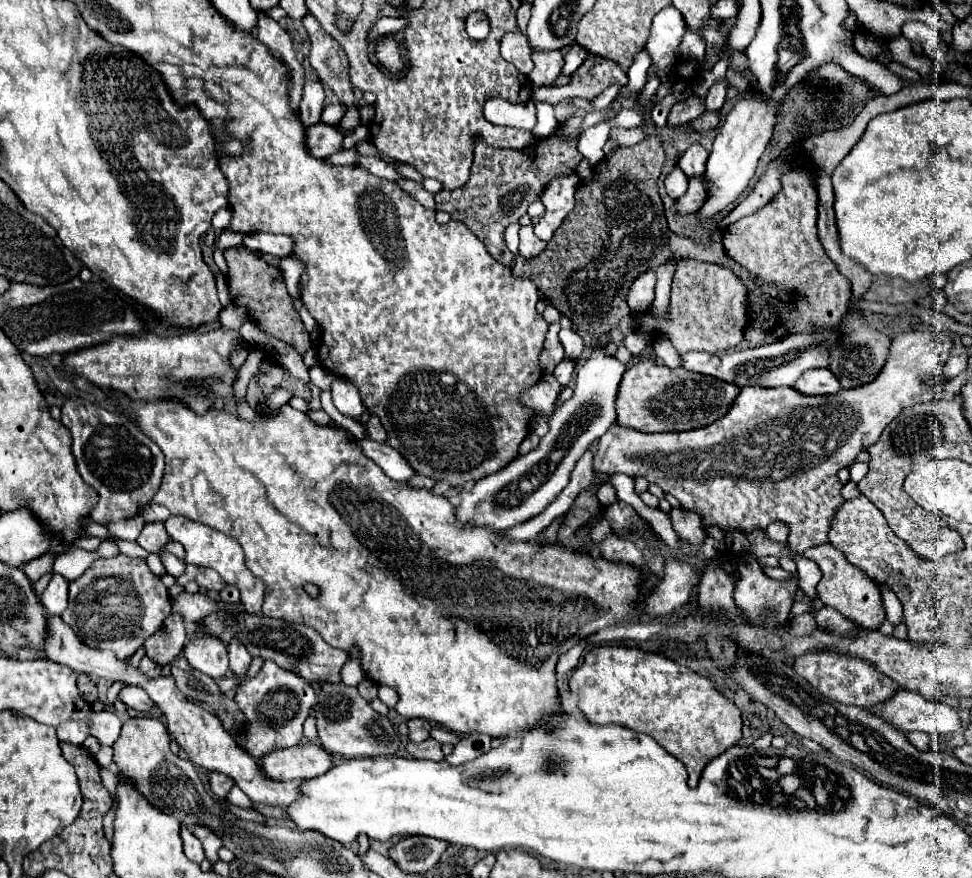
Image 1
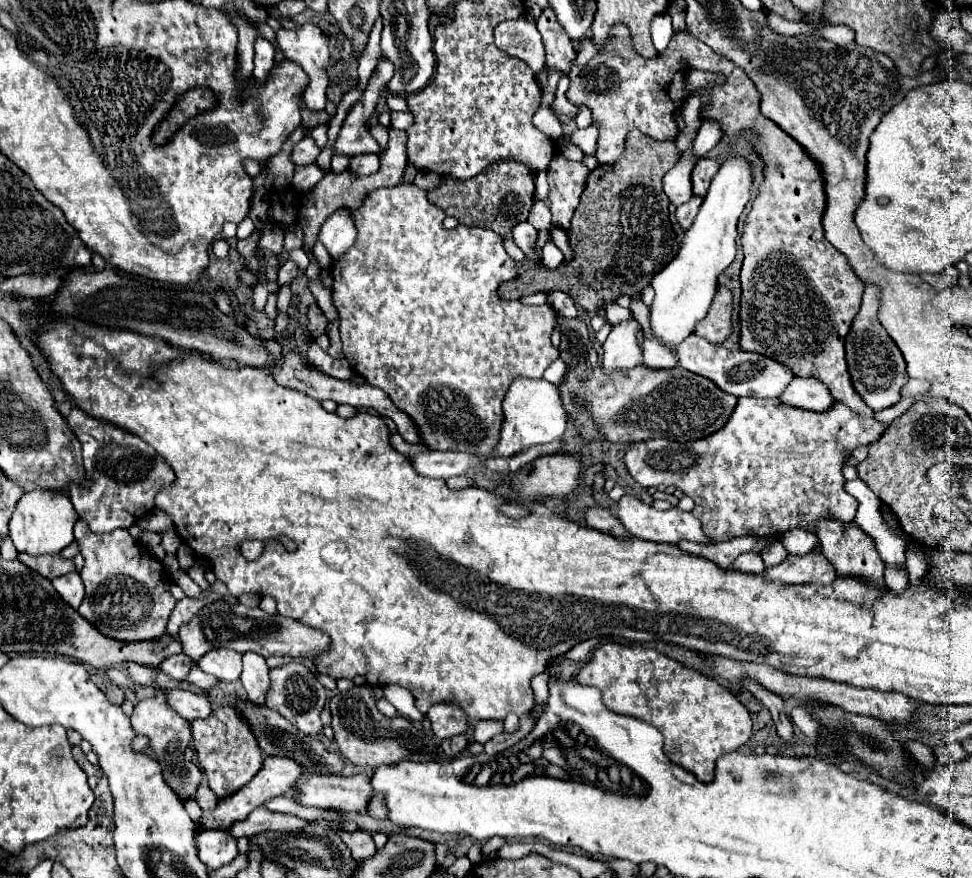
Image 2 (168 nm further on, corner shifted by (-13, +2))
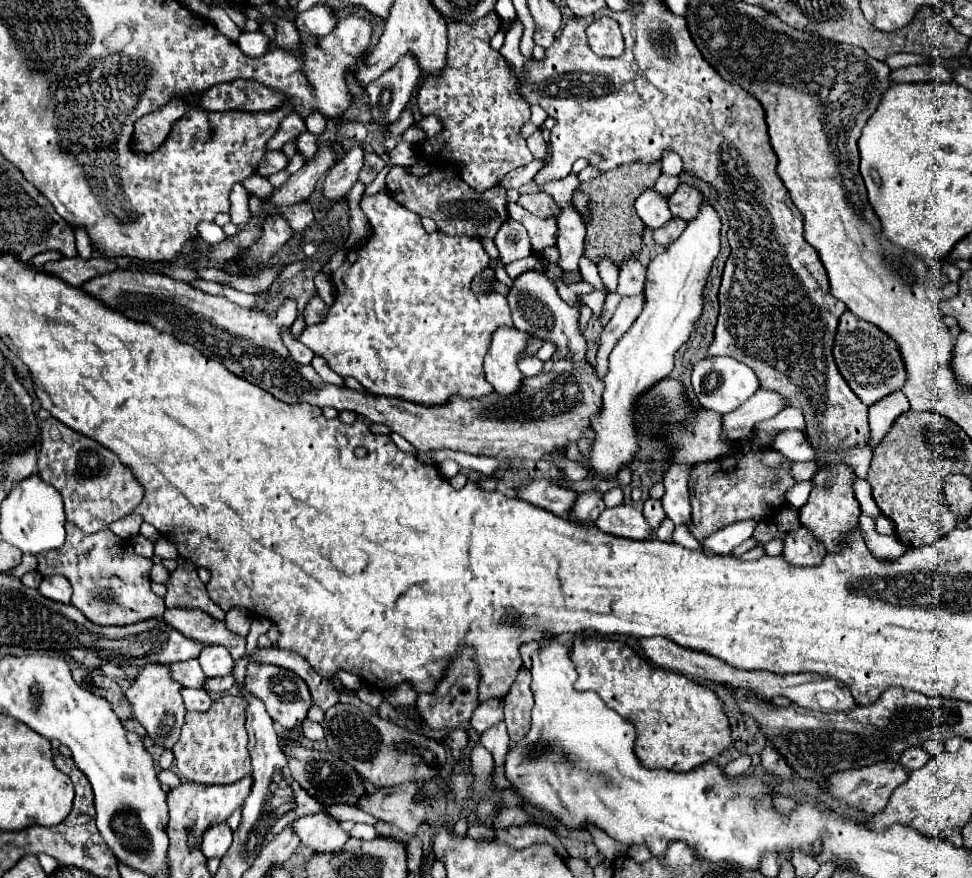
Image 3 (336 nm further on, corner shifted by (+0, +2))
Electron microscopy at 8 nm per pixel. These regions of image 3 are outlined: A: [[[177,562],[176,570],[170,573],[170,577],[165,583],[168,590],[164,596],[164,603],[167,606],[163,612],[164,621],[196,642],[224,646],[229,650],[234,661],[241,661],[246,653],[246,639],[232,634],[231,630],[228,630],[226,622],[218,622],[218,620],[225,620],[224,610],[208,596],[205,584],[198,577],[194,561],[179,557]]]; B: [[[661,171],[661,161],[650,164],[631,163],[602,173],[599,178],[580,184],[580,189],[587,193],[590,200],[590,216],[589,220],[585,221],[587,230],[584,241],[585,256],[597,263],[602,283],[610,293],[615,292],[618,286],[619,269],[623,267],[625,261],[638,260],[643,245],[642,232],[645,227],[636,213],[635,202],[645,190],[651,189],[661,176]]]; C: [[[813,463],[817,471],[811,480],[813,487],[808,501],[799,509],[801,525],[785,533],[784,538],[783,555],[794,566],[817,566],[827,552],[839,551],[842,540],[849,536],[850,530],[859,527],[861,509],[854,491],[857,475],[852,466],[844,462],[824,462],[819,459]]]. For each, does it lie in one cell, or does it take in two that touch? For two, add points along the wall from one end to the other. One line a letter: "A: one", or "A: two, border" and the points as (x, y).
A: two, border (167, 608), (171, 606), (198, 608), (217, 620)
B: two, border (597, 263), (606, 256), (619, 268)
C: two, border (801, 525), (803, 524), (817, 537), (827, 551)

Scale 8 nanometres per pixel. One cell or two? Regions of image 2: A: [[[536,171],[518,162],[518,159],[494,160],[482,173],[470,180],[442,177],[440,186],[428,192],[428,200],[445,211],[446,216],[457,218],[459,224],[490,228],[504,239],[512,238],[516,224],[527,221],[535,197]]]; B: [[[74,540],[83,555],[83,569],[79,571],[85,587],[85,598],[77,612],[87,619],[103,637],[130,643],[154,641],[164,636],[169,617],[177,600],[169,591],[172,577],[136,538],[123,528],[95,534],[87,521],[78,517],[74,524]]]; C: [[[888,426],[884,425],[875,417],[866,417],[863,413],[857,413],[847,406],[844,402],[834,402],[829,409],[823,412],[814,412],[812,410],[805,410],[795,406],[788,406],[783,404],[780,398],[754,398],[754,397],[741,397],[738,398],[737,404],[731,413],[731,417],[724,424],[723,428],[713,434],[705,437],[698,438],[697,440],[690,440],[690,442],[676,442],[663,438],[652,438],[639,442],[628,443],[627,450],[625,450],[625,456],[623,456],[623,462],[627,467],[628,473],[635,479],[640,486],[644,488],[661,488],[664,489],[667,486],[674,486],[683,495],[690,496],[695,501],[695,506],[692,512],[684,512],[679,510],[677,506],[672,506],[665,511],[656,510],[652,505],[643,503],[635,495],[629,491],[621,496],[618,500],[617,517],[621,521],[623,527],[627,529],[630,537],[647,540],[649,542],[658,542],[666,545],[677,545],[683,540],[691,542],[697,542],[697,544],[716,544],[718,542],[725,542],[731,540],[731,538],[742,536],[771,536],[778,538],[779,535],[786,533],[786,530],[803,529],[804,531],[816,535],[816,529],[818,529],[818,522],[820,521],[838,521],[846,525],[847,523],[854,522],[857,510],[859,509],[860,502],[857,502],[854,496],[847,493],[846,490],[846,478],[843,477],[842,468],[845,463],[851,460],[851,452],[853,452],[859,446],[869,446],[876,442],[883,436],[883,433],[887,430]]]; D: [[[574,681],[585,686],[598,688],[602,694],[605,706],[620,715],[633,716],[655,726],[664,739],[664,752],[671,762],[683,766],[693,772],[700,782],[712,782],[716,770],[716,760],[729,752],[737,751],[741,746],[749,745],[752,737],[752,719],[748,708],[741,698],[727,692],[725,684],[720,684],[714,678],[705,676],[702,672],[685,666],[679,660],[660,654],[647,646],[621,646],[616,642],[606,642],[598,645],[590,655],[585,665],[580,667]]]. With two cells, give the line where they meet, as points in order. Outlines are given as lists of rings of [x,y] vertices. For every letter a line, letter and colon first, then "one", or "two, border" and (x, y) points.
A: one
B: one
C: two, border (692, 512), (700, 522), (701, 529), (716, 542)
D: one

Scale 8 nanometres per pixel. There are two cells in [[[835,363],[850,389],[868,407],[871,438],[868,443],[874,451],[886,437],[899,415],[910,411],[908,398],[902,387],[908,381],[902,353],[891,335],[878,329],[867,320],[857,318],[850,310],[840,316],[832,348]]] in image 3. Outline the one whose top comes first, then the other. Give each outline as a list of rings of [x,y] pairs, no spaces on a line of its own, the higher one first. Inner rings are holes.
[[[848,309],[840,316],[832,353],[840,374],[865,406],[872,406],[897,390],[902,391],[908,381],[897,342],[894,342],[891,335],[867,320],[857,318]]]
[[[900,390],[868,407],[868,421],[871,430],[871,438],[868,441],[870,451],[874,451],[880,445],[899,415],[908,411],[910,411],[908,398]]]

